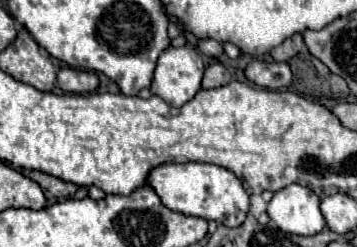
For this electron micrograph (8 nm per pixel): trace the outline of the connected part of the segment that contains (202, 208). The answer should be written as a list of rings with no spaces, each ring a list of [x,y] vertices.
[[[163,163],[149,171],[147,185],[157,193],[161,203],[183,215],[195,215],[207,221],[217,221],[227,227],[237,227],[245,221],[249,211],[249,195],[243,183],[227,169],[211,163]]]

